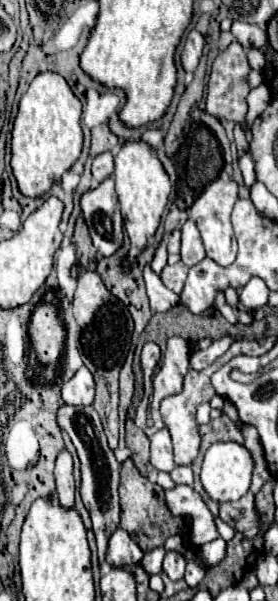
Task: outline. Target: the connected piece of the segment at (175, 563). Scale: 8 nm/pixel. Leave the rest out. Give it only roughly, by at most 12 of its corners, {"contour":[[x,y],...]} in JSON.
{"contour":[[165,554],[162,569],[172,581],[184,577],[182,554]]}

